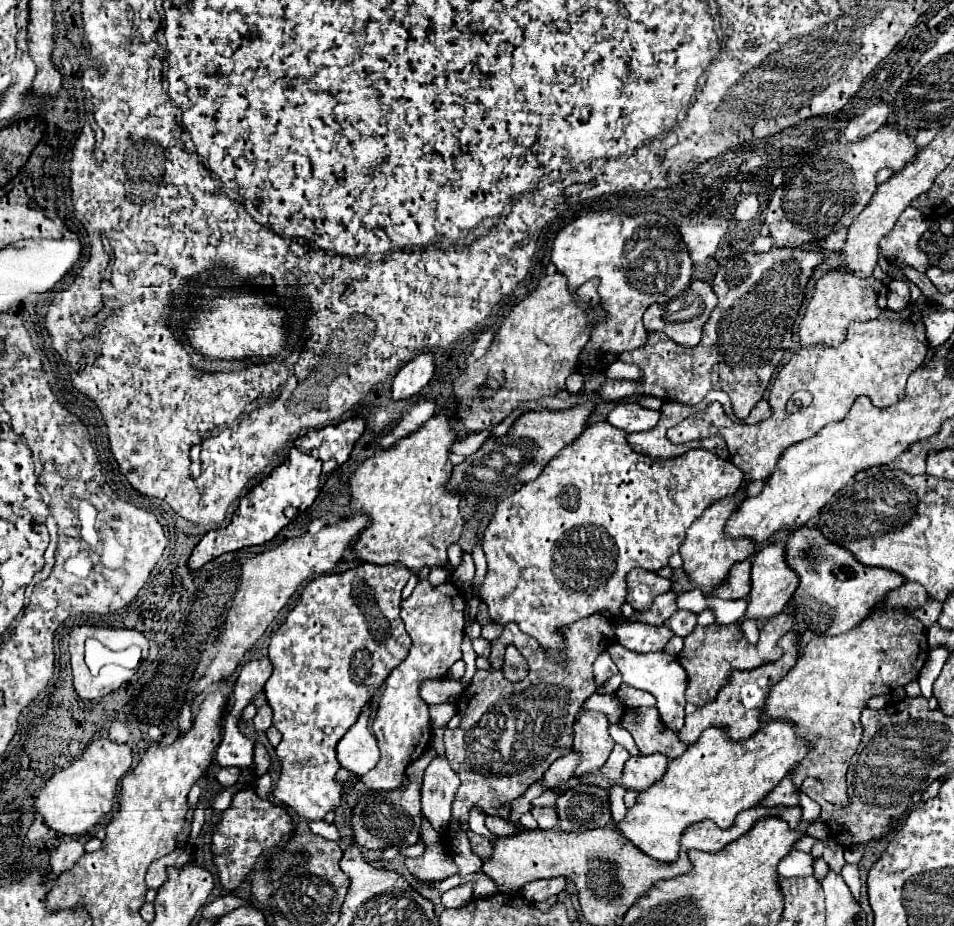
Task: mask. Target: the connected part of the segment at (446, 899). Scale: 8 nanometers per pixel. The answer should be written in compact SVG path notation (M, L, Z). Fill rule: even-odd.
M464 884L464 886L458 886L442 894L442 904L446 908L462 908L470 900L472 900L472 884Z

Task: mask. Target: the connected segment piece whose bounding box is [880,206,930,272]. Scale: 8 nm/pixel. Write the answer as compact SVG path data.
M906 208L892 232L888 232L880 240L880 250L884 256L898 256L900 262L916 268L918 272L926 272L928 268L928 256L920 250L918 242L922 234L928 230L930 220L922 216L916 208Z

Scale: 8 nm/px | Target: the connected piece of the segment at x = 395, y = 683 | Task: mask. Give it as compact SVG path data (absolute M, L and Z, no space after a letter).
M422 580L408 600L402 602L400 618L406 626L408 636L412 638L410 654L400 666L396 666L384 682L384 692L378 704L376 718L372 722L372 734L378 740L380 762L374 770L356 780L364 782L368 790L394 790L404 780L404 768L416 760L430 744L430 716L428 704L418 694L418 684L426 678L444 678L450 666L462 658L460 644L464 638L464 598L460 594L448 594L446 588L452 588L450 582L432 588L428 580Z

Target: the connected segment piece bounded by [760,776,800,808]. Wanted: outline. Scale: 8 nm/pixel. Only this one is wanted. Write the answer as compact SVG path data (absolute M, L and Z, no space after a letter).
M786 776L778 784L778 788L774 788L774 792L762 800L760 806L768 806L768 808L772 808L772 806L796 806L798 802L800 802L798 800L798 790L790 782L790 776Z

